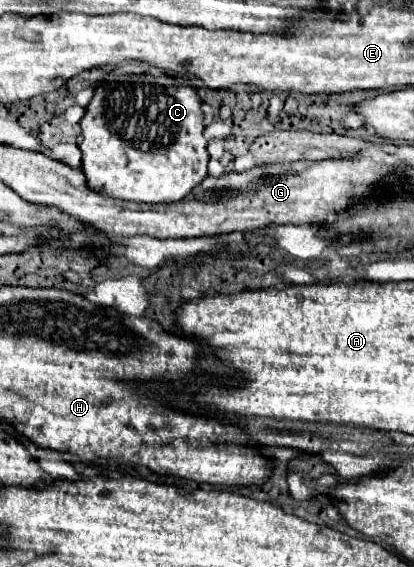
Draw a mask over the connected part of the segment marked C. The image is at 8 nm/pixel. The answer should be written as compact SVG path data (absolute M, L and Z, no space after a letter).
M136 75L136 81L128 83L104 83L98 85L86 115L80 121L82 127L82 171L92 191L112 195L116 199L138 203L176 203L184 199L206 175L208 151L204 131L202 101L190 85L182 85L180 79L170 83L168 77Z

